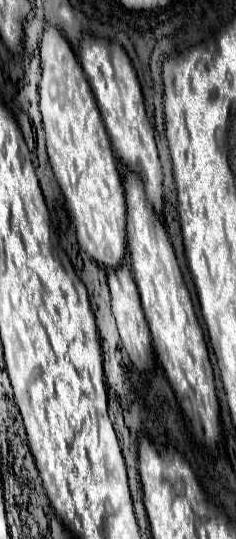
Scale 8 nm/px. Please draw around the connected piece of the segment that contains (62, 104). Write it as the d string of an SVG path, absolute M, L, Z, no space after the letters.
M48 26L44 30L40 58L40 112L46 128L48 160L52 160L54 176L66 198L78 244L102 268L118 268L126 254L126 202L104 122L100 120L100 112L96 112L88 80L84 80L84 72L58 28Z

